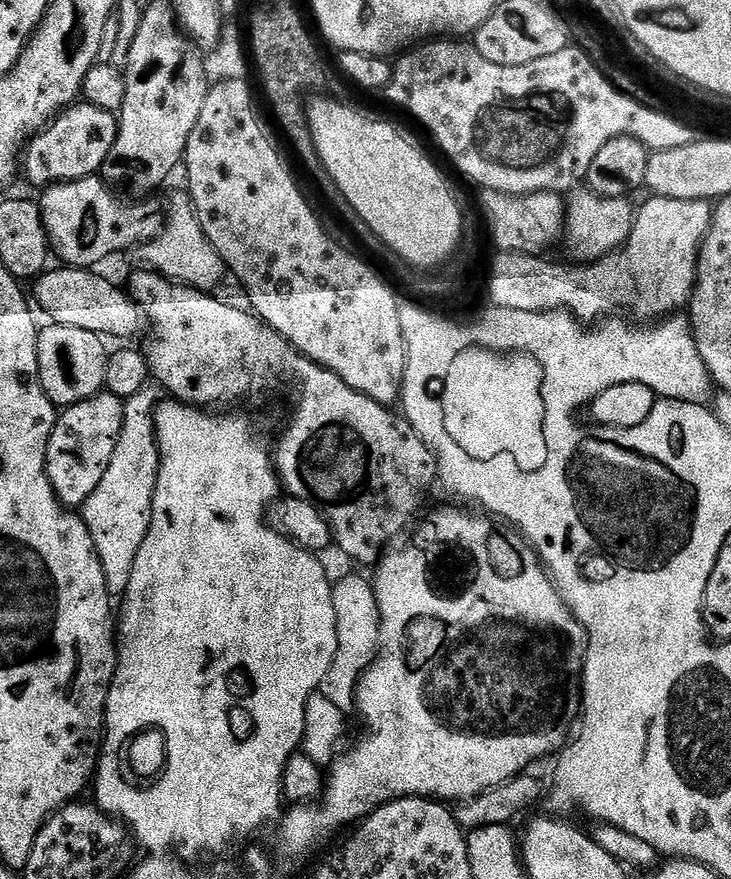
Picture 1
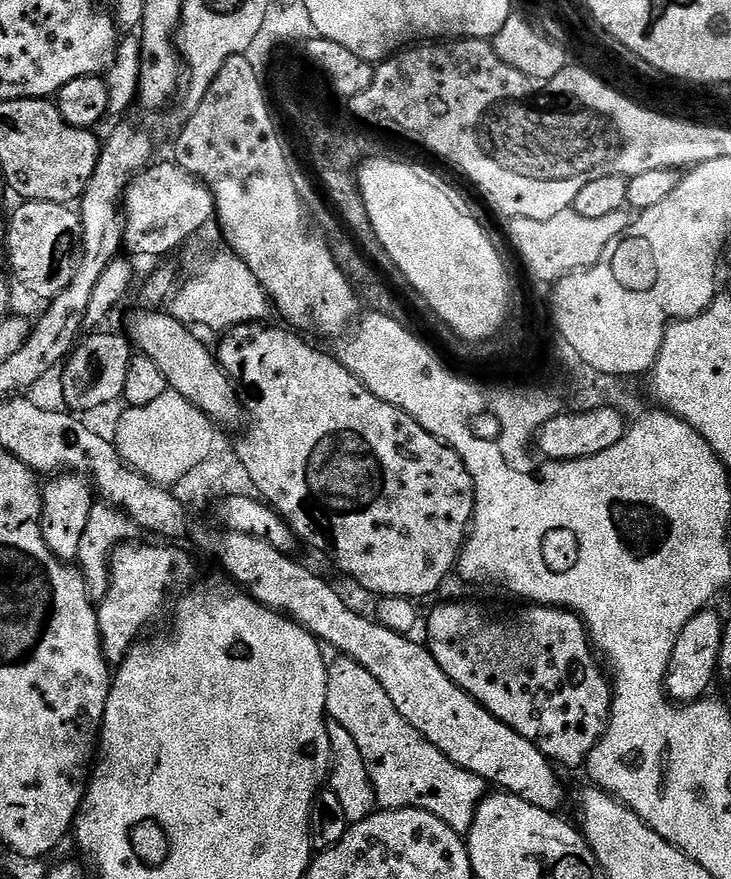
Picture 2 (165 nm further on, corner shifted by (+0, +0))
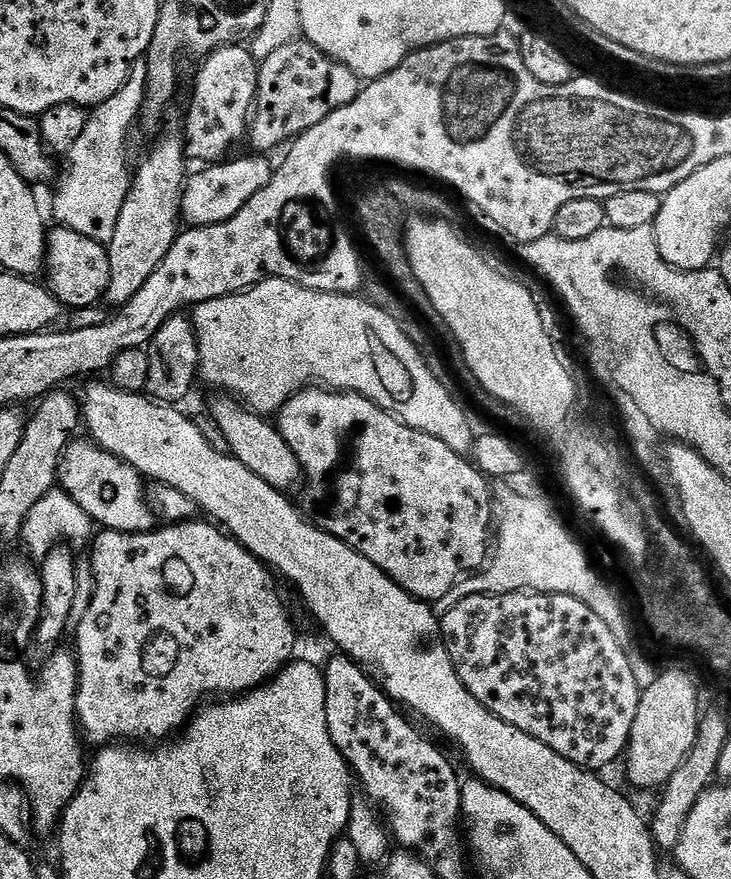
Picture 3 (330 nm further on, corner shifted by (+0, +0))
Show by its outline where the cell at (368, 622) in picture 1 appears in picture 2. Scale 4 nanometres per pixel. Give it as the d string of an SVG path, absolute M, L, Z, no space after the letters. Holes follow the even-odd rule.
M338 656L335 659L328 667L326 714L329 719L344 726L357 743L362 762L369 772L371 786L374 787L377 807L382 810L406 808L426 810L435 817L441 818L460 835L467 835L472 828L473 818L476 817L477 806L488 794L487 781L480 775L462 769L446 758L429 740L422 738L418 730L402 718L402 714L395 709L394 702L391 701L382 684L365 667L348 657Z

